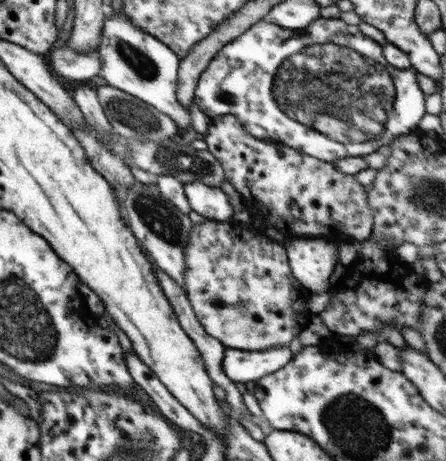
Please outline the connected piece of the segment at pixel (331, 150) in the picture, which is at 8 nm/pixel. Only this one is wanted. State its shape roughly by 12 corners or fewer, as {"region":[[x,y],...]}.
{"region":[[340,18],[214,55],[208,119],[321,161],[418,128],[412,68]]}

